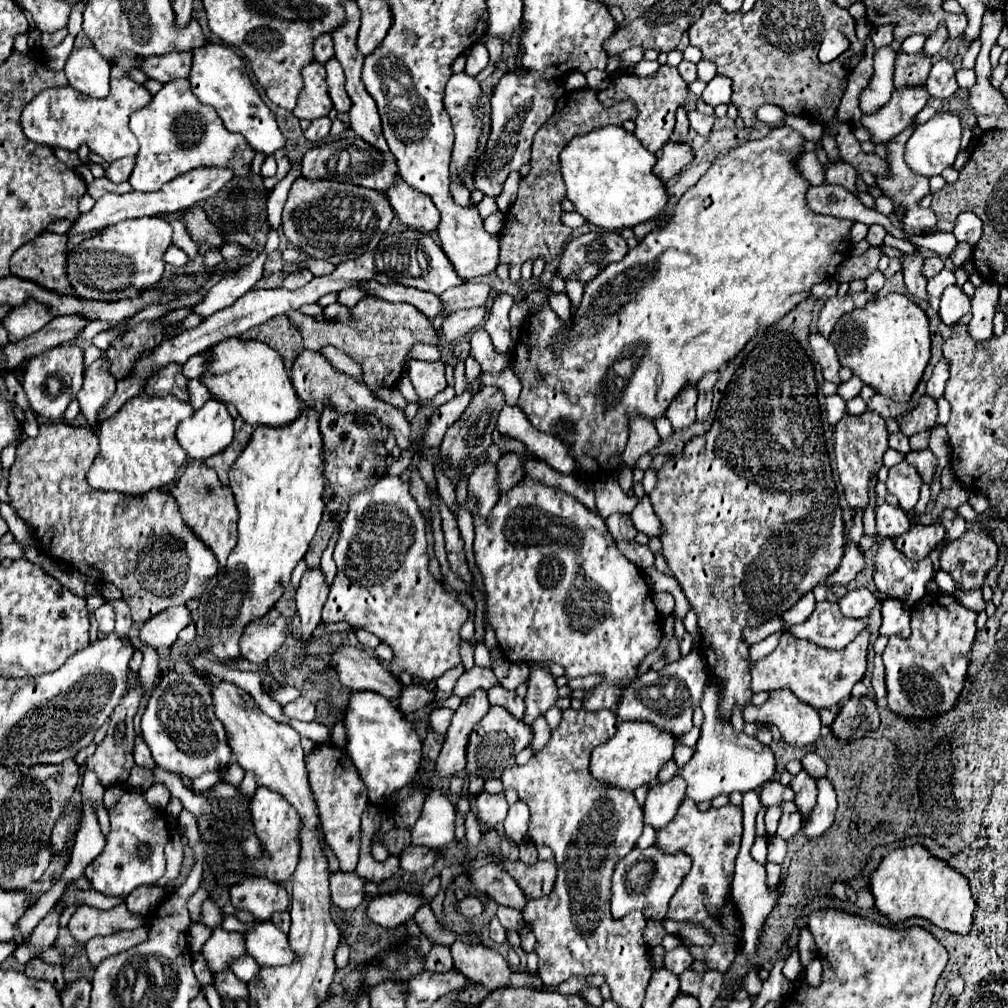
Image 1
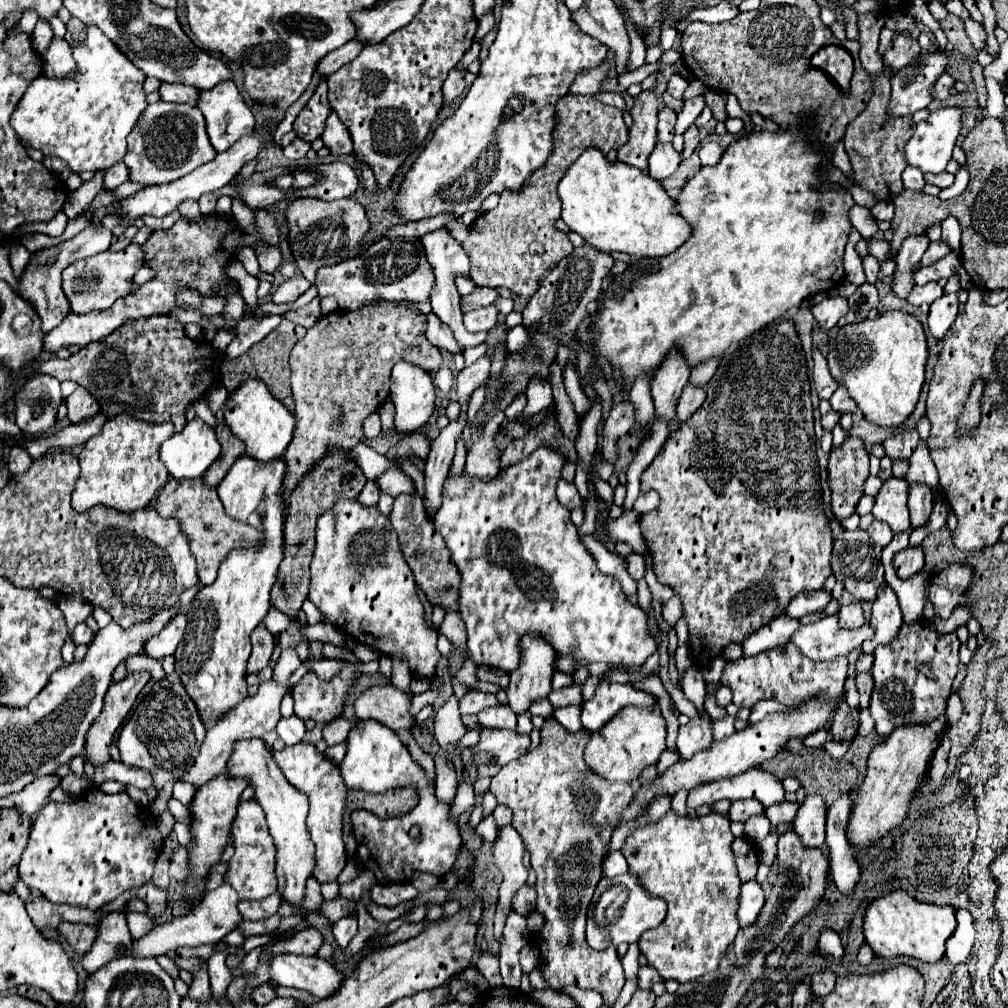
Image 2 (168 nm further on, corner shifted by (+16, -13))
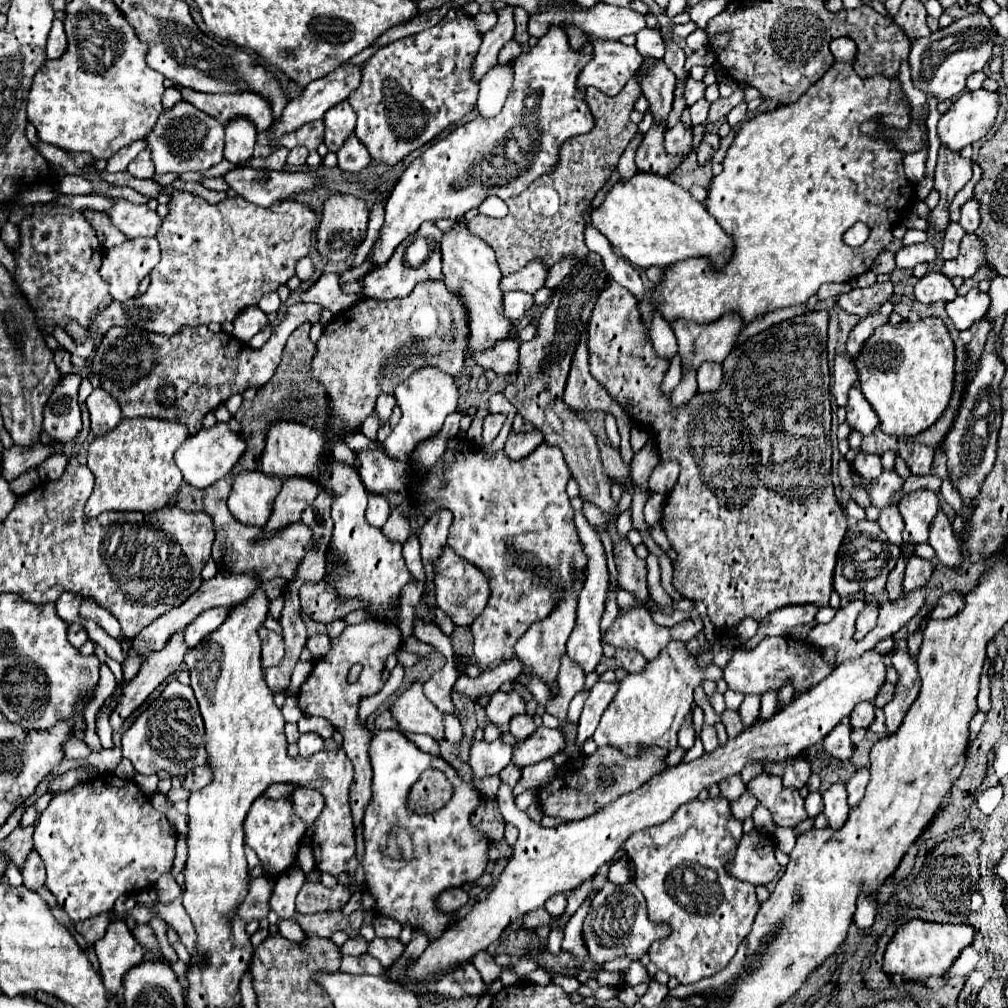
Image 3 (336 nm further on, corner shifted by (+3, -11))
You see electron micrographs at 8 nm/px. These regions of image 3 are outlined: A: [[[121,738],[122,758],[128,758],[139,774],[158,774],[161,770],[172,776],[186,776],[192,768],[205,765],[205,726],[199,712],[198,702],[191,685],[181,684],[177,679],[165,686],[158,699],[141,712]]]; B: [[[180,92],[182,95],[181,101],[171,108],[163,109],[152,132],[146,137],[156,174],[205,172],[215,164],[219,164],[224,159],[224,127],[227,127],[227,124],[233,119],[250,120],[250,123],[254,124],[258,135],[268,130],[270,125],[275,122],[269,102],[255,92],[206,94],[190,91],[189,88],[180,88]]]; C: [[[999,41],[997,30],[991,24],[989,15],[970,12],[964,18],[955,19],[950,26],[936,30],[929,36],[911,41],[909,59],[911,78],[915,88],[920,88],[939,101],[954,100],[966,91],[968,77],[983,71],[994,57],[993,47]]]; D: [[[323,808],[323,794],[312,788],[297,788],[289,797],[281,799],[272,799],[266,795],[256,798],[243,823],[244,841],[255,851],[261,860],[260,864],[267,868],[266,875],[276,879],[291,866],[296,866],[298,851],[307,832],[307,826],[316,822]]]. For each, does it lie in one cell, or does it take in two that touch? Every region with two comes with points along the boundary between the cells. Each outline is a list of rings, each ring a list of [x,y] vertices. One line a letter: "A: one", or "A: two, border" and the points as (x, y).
A: one
B: two, border (181, 99), (189, 101), (224, 126)
C: one
D: two, border (287, 798), (291, 800), (293, 812), (307, 825)

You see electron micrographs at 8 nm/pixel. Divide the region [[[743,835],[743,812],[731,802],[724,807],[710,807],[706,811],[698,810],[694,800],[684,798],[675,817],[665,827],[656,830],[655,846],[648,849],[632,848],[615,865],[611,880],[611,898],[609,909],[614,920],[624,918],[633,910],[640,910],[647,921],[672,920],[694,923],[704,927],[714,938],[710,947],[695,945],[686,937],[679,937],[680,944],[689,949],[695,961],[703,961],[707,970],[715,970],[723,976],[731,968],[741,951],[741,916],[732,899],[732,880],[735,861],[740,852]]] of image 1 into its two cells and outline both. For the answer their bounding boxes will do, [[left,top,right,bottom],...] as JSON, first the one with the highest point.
[[655,798,743,976],[609,846,692,921]]

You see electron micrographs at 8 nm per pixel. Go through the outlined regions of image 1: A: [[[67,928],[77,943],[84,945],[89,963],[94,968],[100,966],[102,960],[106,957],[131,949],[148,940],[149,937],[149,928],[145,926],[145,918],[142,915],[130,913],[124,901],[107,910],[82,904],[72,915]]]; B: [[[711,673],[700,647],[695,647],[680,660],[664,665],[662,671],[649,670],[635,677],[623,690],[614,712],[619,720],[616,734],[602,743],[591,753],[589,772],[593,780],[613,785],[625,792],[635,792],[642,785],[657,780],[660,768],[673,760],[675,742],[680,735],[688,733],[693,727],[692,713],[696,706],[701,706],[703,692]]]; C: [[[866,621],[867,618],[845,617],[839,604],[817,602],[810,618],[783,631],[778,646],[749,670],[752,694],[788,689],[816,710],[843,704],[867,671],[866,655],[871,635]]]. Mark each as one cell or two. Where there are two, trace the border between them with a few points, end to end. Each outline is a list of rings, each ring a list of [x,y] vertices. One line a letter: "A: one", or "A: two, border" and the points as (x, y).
A: two, border (144, 926), (118, 930), (110, 934), (96, 935), (83, 944)
B: two, border (619, 722), (621, 720), (647, 720), (657, 727), (668, 730), (676, 738)
C: two, border (866, 628), (839, 649), (822, 647), (811, 640), (800, 638), (788, 631)

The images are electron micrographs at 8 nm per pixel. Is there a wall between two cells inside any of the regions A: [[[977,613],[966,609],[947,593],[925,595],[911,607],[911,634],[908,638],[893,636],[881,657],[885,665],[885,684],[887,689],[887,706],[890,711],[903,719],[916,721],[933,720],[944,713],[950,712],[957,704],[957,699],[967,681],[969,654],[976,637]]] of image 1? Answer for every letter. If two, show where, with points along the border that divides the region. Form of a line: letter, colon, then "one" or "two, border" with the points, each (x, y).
A: one

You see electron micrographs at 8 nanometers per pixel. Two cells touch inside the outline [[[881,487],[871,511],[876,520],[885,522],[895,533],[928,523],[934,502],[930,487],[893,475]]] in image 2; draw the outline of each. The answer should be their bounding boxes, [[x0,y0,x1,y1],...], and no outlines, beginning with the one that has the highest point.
[[871,475,911,533],[908,482,933,529]]

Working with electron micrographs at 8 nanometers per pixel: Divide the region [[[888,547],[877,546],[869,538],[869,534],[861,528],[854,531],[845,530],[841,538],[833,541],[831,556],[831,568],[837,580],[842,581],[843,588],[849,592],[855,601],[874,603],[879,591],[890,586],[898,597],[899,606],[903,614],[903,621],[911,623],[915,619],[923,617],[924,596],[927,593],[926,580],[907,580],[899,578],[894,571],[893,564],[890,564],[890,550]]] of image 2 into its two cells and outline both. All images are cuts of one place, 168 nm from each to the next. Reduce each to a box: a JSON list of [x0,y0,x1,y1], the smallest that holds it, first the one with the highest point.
[[831,528,887,603],[881,546,927,623]]

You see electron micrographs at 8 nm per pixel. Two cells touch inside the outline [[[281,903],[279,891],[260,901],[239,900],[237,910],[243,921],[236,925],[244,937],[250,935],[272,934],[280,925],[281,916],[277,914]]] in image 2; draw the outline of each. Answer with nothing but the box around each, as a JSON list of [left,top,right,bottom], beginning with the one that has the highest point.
[[237,891,281,921],[236,914,281,937]]

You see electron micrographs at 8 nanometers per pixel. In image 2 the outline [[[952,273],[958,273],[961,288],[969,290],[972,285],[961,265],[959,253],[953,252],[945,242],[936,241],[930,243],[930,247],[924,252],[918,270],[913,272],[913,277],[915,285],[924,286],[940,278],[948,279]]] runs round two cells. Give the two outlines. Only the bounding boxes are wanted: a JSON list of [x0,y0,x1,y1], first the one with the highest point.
[[919,241,952,267],[913,251,972,290]]

